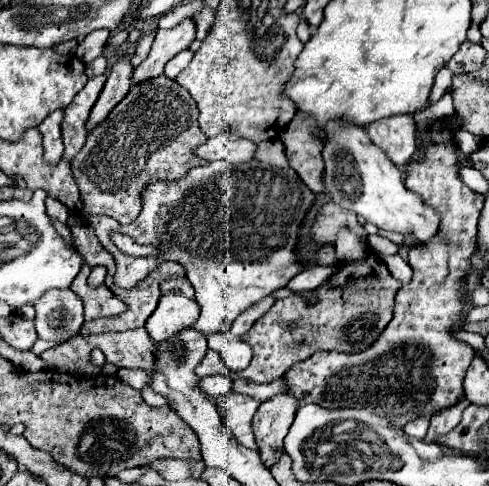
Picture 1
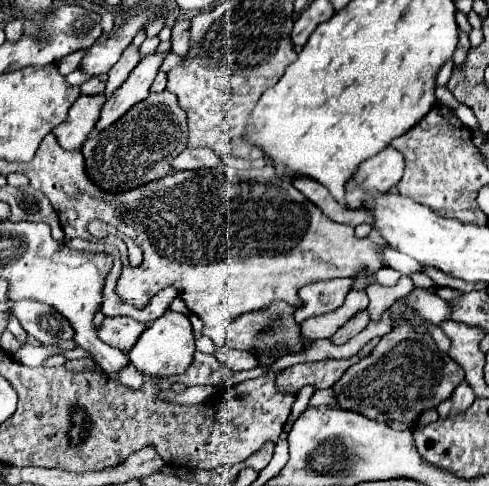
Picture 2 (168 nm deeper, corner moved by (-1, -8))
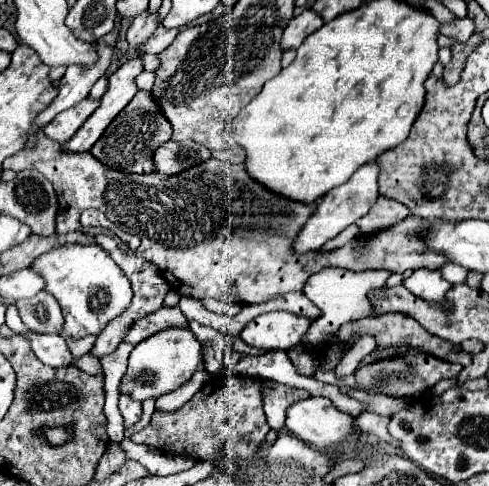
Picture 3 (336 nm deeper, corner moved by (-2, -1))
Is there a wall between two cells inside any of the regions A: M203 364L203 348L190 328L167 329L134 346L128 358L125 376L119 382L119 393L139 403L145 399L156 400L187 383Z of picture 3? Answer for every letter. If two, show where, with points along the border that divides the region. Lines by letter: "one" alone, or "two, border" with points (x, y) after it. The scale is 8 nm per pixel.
A: one

